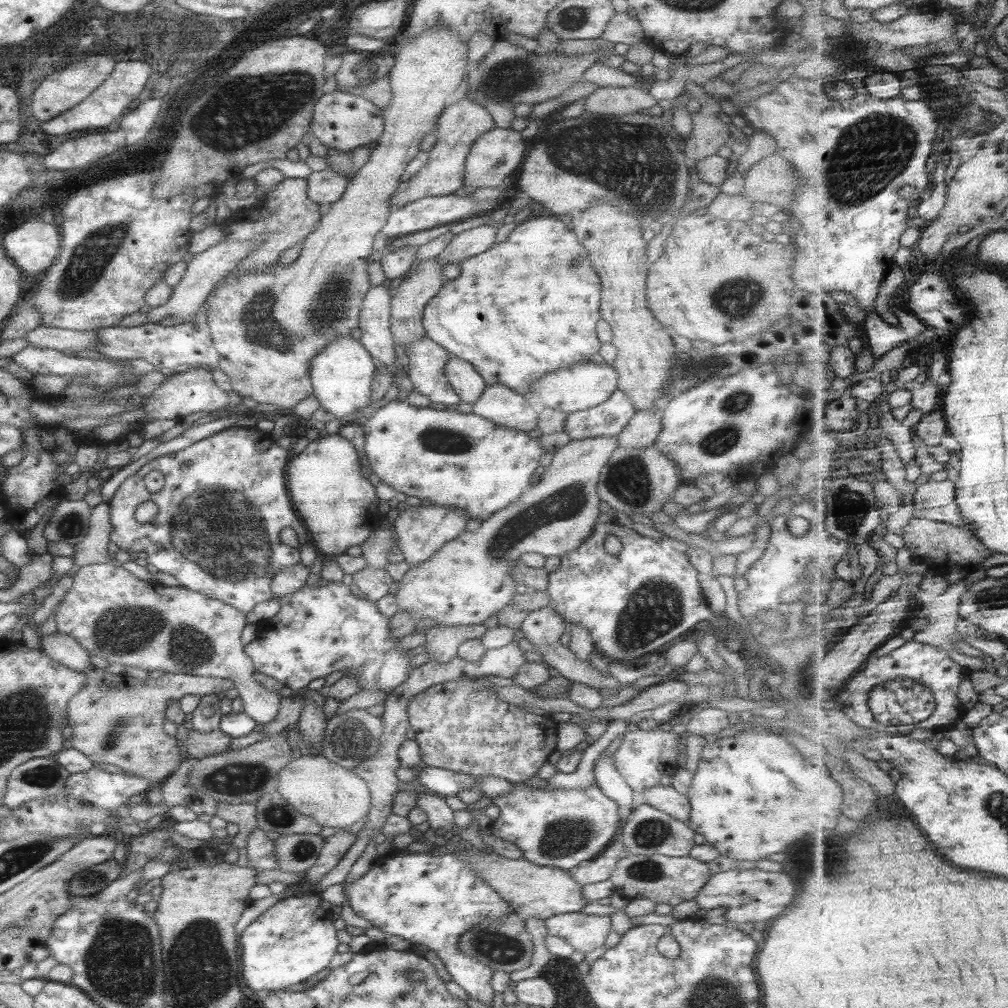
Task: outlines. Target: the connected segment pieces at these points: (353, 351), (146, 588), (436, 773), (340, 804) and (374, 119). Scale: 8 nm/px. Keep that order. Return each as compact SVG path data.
M351 335L335 337L327 343L317 355L310 360L309 382L312 395L317 404L332 418L340 420L343 417L359 412L368 406L370 384L374 377L375 365L372 356Z
M102 562L97 564L88 564L78 568L76 573L73 573L72 584L69 587L69 591L65 592L65 595L60 596L57 606L55 606L54 622L56 624L56 633L65 634L71 636L77 644L81 645L81 648L85 650L89 656L96 656L109 665L121 664L124 668L138 668L147 672L159 671L163 674L191 674L191 676L205 676L221 678L232 682L232 688L237 691L237 696L241 700L241 706L243 706L243 714L246 714L251 721L254 721L257 725L265 725L269 723L278 711L278 704L280 701L279 695L265 689L259 682L255 682L253 679L253 663L244 654L243 648L240 642L240 635L243 627L246 625L246 616L234 607L227 606L226 603L221 603L217 599L207 598L197 592L186 590L182 587L163 587L159 583L152 581L142 581L134 577L131 573L118 566L115 563Z
M425 767L415 778L418 778L419 786L424 786L425 792L435 792L443 797L457 796L461 791L468 790L476 784L466 774L435 767Z
M321 754L301 755L292 758L281 770L277 778L277 792L289 811L298 812L311 818L320 827L344 829L361 820L370 809L370 796L366 782L352 770L347 770Z
M335 90L322 94L316 101L311 112L308 132L328 150L347 153L359 146L367 146L376 140L383 131L381 112L368 100Z

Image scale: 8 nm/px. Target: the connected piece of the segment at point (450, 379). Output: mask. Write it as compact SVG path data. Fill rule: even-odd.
M453 357L447 360L444 366L447 384L455 391L458 401L473 405L486 387L485 381L468 362Z

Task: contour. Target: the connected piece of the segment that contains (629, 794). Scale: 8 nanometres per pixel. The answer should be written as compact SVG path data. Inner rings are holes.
M600 753L596 758L593 769L594 784L603 796L610 798L616 804L621 815L626 817L638 803L637 795L618 775L610 756Z

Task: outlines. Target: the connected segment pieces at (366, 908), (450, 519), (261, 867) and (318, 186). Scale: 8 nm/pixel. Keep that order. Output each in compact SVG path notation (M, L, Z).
M412 846L399 850L399 853L377 857L361 878L344 888L344 894L349 898L349 906L357 916L369 920L372 926L379 928L387 937L399 936L408 940L410 944L418 944L424 951L435 951L437 958L443 962L447 974L451 976L451 982L462 988L468 997L478 1000L481 1004L492 1006L491 998L494 993L490 985L492 970L485 964L461 954L457 950L456 942L462 932L469 930L474 924L485 919L501 918L512 910L483 882L483 879L479 879L478 874L466 864L466 860L458 858L453 852L441 856L428 855L420 847Z
M421 503L418 506L406 506L403 511L399 511L392 523L394 536L396 537L396 547L403 555L403 560L410 567L421 562L425 562L440 546L446 542L456 539L465 528L468 516L459 509L432 505L431 503Z
M255 827L247 836L247 845L241 852L242 860L249 869L255 871L277 870L273 845L265 833Z
M329 169L312 172L305 178L305 194L317 205L331 205L345 191L348 179L349 177Z

